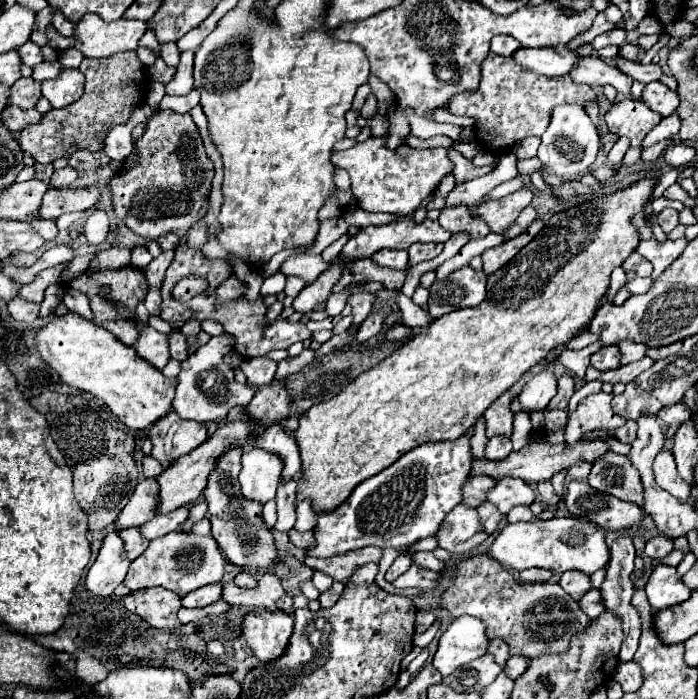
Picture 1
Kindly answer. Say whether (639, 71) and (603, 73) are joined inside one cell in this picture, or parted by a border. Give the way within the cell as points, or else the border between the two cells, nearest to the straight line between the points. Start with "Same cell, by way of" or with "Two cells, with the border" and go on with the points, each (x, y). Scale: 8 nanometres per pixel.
Two cells, with the border (617, 67), (620, 71), (622, 71), (622, 73), (625, 73), (626, 75), (628, 75), (628, 77), (631, 77), (633, 80)

